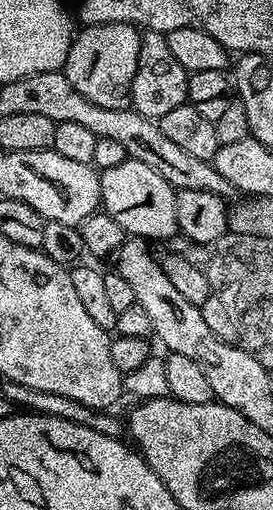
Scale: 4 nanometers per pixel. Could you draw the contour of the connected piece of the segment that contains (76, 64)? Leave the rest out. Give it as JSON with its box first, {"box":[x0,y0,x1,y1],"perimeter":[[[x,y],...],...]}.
{"box":[63,24,141,110],"perimeter":[[[89,24],[72,37],[72,45],[63,66],[63,74],[94,106],[122,110],[132,102],[132,83],[140,58],[141,29],[135,24]]]}

